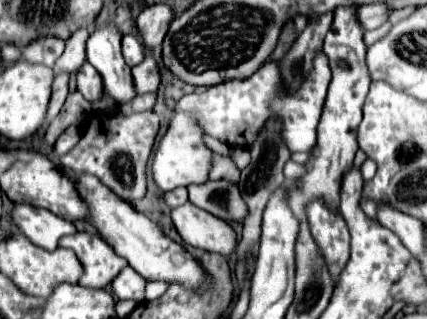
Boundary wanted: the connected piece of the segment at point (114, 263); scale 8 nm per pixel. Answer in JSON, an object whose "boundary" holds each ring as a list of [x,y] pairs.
{"boundary":[[[76,232],[72,236],[60,238],[60,246],[74,250],[78,260],[82,262],[84,274],[82,274],[82,278],[78,282],[80,286],[104,288],[128,264],[98,234]]]}

